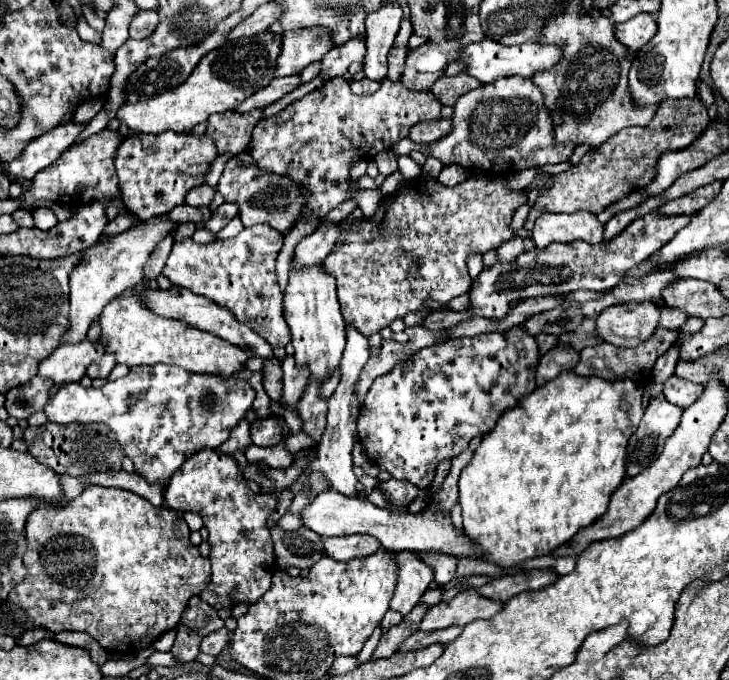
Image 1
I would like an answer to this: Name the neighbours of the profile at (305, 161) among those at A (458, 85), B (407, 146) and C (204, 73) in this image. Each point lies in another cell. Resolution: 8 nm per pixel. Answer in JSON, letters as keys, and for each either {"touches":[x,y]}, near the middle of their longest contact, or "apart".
{"A":{"touches":[436,97]},"B":{"touches":[397,140]},"C":"apart"}

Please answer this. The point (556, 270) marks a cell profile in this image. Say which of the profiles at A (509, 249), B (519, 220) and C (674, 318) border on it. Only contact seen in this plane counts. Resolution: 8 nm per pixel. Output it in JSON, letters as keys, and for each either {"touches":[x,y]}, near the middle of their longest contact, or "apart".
{"A":{"touches":[516,257]},"B":"apart","C":"apart"}

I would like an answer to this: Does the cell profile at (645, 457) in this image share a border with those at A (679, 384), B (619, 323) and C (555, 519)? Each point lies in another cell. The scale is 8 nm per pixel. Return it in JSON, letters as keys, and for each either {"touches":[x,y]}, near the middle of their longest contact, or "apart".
{"A":{"touches":[671,402]},"B":"apart","C":{"touches":[628,441]}}

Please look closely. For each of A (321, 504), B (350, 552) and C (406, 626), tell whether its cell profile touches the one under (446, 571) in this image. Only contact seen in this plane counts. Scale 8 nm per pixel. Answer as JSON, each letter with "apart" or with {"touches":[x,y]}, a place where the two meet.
{"A":{"touches":[437,551]},"B":"apart","C":"apart"}

